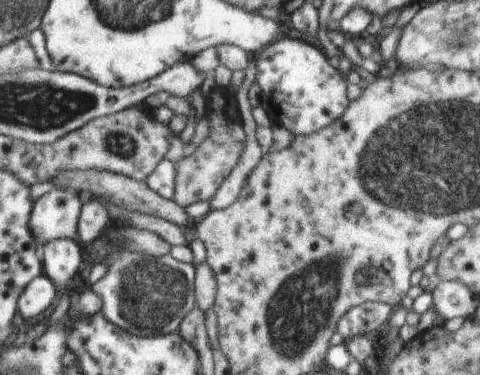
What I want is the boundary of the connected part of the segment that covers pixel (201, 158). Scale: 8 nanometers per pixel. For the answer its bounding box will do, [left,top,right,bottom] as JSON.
[173,85,244,208]

